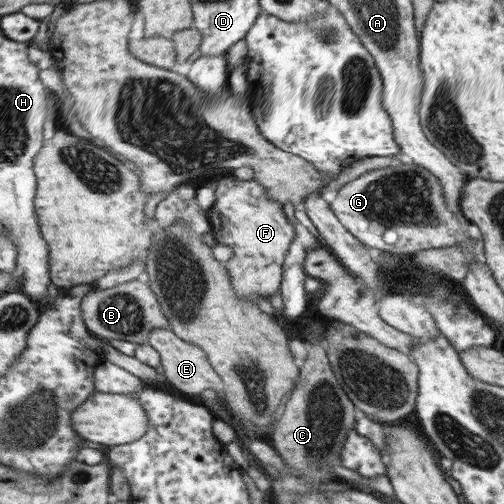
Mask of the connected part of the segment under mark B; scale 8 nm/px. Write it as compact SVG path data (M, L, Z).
M144 276L107 290L94 287L84 295L80 302L80 311L85 327L93 334L106 341L124 341L134 346L146 345L153 329L166 329L169 326Z

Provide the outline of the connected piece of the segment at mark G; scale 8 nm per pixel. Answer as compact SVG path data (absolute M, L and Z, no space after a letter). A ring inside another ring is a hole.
M413 162L409 164L392 163L385 168L365 172L345 183L337 191L333 201L329 203L329 208L343 228L347 232L351 232L371 252L408 256L417 251L461 245L468 236L465 226L459 224L459 220L453 216L453 212L447 210L439 180L431 172L427 172L425 168L421 168Z

